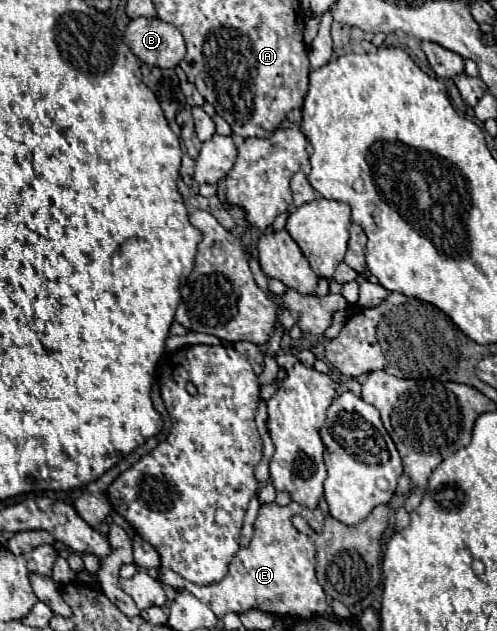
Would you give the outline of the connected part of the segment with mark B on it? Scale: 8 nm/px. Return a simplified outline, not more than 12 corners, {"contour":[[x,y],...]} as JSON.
{"contour":[[133,18],[125,42],[147,66],[175,68],[181,32],[159,18]]}

